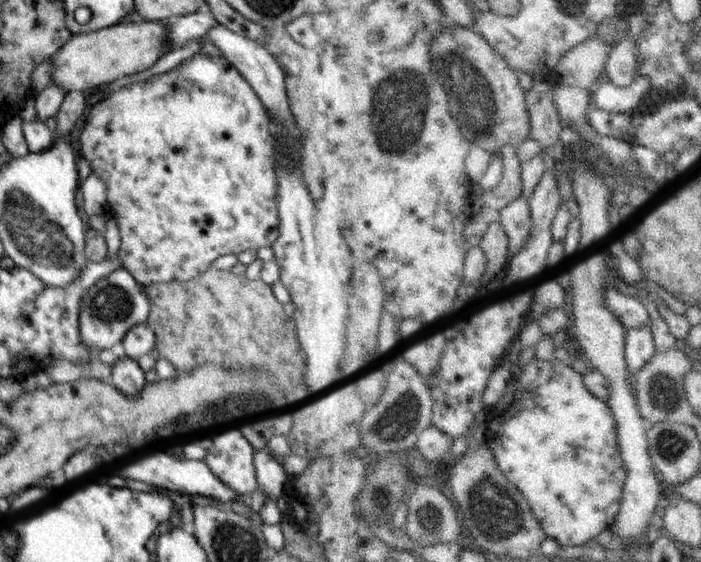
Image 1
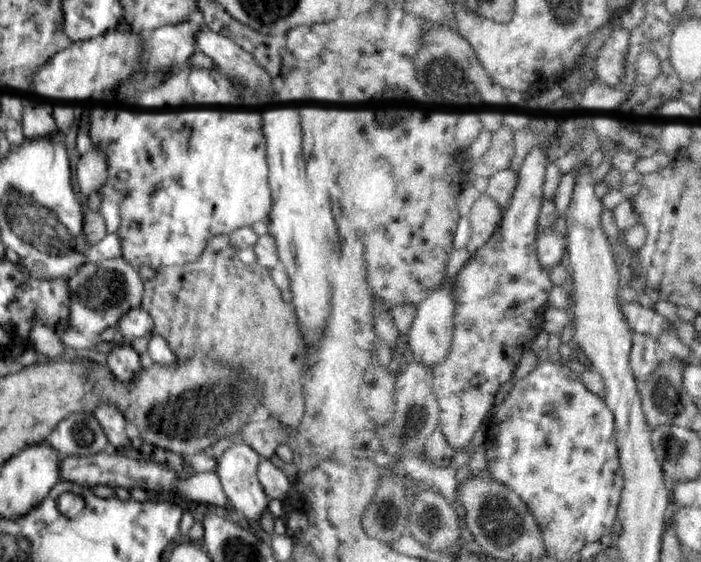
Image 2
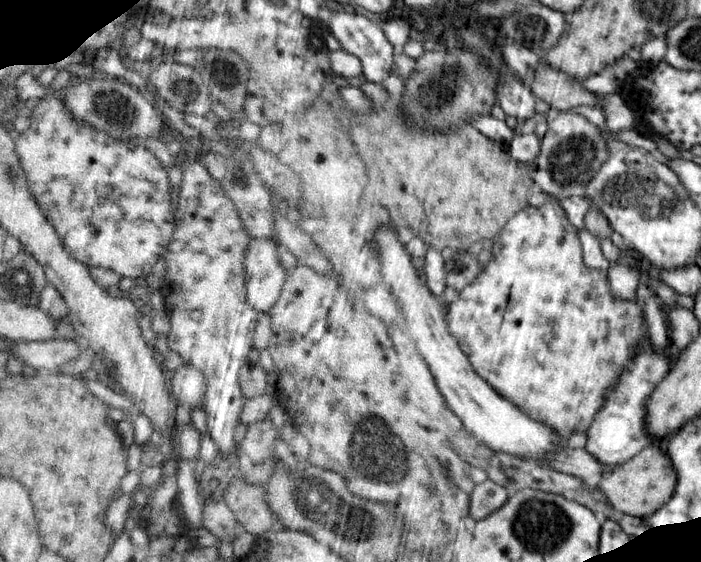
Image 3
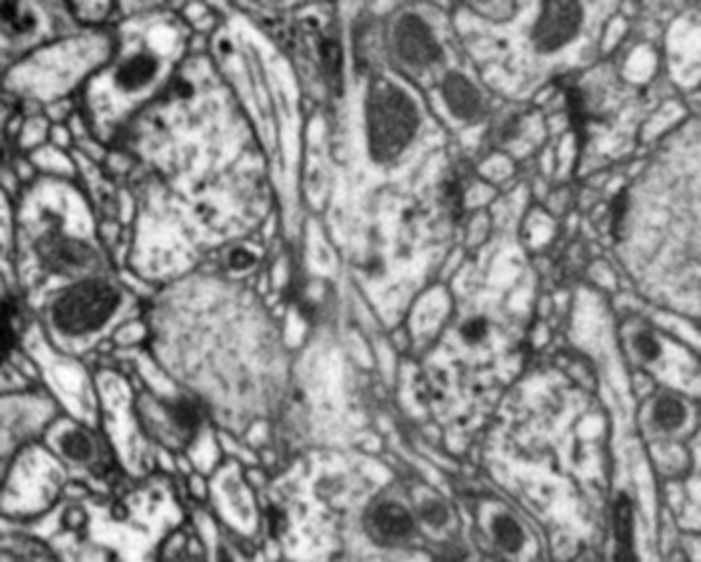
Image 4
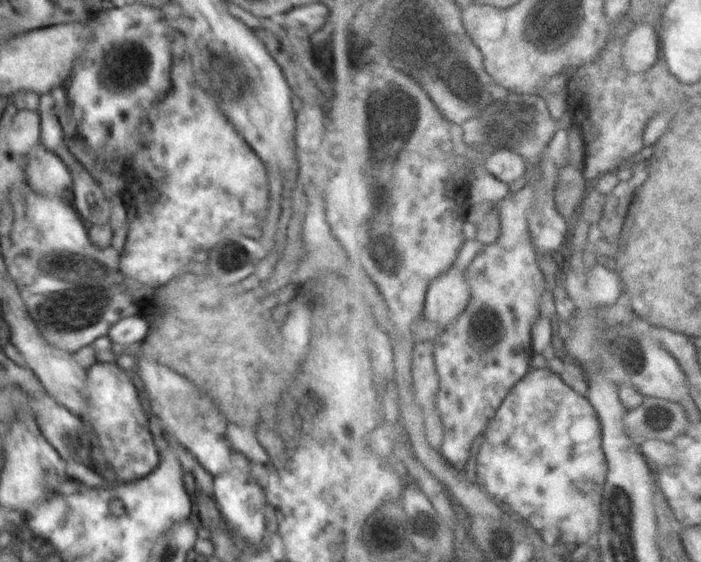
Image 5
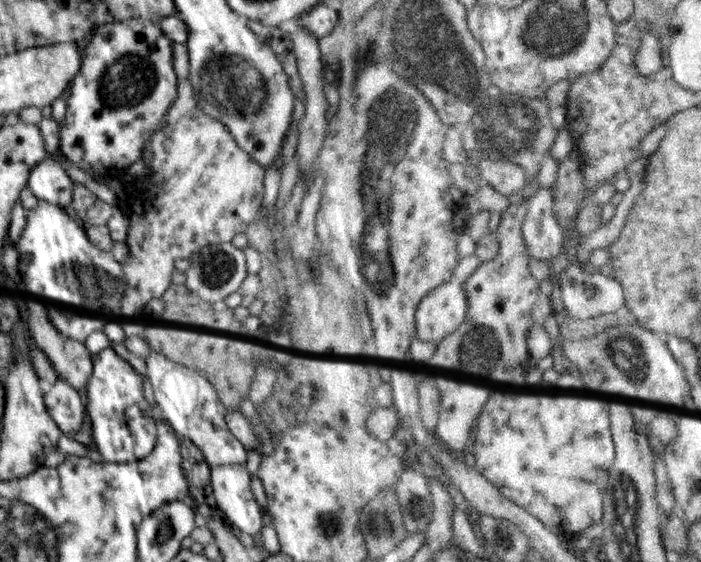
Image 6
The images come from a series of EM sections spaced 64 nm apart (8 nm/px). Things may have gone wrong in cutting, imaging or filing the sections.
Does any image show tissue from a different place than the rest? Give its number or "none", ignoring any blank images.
none

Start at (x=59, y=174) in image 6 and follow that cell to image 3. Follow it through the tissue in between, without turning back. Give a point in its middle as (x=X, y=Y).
(x=690, y=279)

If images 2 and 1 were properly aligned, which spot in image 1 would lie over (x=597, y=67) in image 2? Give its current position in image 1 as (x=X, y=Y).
(x=606, y=65)

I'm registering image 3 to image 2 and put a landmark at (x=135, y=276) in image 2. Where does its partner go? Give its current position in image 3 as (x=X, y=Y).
(x=544, y=190)

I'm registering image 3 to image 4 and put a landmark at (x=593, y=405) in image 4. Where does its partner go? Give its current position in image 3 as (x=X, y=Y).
(x=88, y=258)

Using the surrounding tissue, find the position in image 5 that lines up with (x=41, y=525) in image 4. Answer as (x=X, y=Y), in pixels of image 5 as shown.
(x=40, y=523)

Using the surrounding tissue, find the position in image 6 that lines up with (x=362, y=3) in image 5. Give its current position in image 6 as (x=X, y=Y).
(x=368, y=5)

